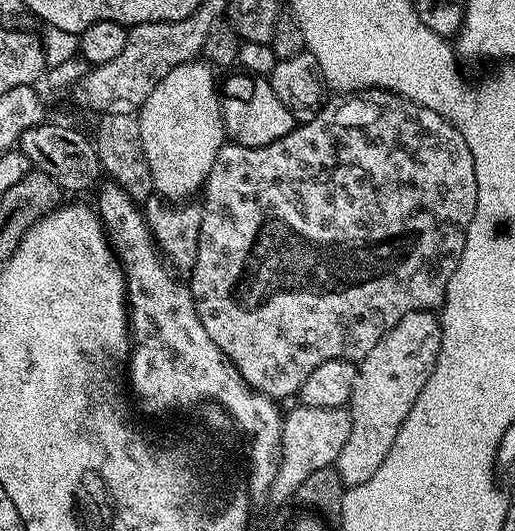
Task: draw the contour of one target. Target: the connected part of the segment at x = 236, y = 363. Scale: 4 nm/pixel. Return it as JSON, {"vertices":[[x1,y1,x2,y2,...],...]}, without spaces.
{"vertices":[[383,90,373,100,356,94,344,98,341,104,325,106,311,118,297,123,290,134,261,148,251,148,226,142,210,166,210,174,202,189,202,228,198,234,198,258,190,273,192,301,198,318,210,334,214,346,230,361,240,377,255,392,277,402,287,396,295,397,302,382,322,362,351,360,359,362,374,350,374,342,386,335,406,314,439,309,444,302,444,291,462,258,466,234,478,206,478,182,474,178,474,158,466,138,434,110,426,110,413,100,406,100]]}

